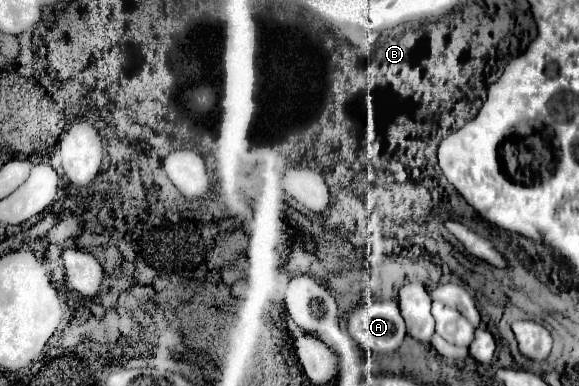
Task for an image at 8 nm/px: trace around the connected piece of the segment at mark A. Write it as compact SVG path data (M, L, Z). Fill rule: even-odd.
M378 300L358 306L348 316L348 332L364 350L392 354L406 336L406 324L396 300Z

